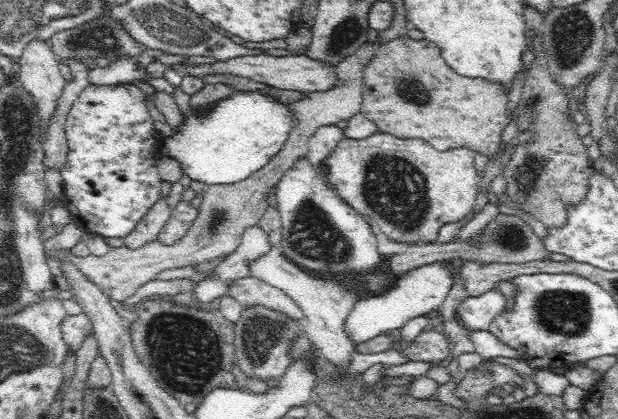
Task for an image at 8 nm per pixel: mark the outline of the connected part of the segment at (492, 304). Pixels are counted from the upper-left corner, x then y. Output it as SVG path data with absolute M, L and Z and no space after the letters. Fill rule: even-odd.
M490 289L478 296L471 294L458 304L454 318L466 332L481 330L484 331L492 314L502 306L505 297Z

